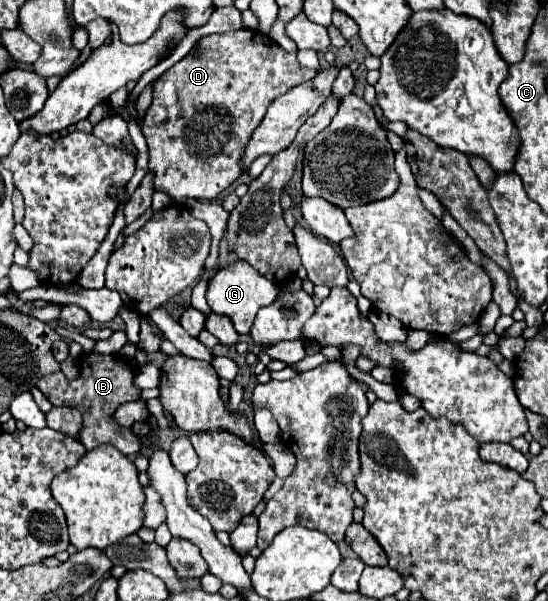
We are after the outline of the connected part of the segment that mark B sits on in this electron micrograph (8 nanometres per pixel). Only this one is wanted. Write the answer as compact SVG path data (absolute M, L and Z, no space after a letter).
M87 353L79 357L81 377L75 381L69 381L61 371L45 375L37 381L37 387L45 393L45 397L53 405L69 405L77 407L83 415L83 429L79 433L79 441L85 445L87 451L99 447L99 445L115 445L123 455L135 455L141 447L139 437L125 427L119 427L113 421L115 409L129 401L139 400L139 389L133 385L135 371L125 365L125 359L121 355L97 355Z

